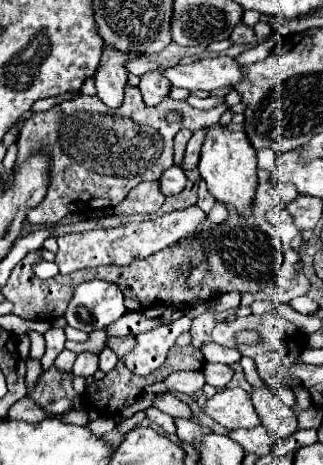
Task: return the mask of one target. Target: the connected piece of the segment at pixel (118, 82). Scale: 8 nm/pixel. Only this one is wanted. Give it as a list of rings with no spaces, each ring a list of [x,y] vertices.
[[[103,48],[103,56],[105,56],[105,62],[99,64],[95,72],[97,96],[109,108],[119,108],[127,86],[127,70],[123,68],[123,64],[127,62],[127,56],[123,56],[123,52],[119,50],[111,52],[111,48]]]

